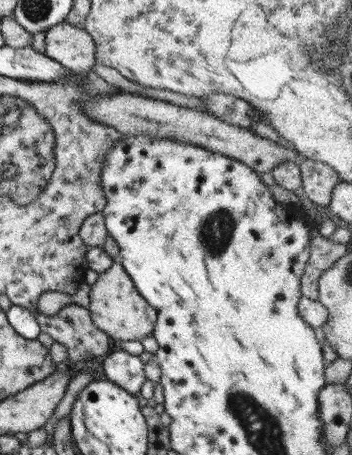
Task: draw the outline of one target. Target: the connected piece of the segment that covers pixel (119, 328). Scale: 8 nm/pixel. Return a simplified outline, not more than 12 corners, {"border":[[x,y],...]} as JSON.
{"border":[[118,260],[92,284],[99,331],[122,342],[151,336],[157,310]]}

